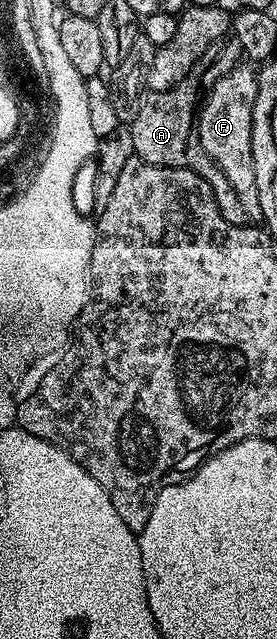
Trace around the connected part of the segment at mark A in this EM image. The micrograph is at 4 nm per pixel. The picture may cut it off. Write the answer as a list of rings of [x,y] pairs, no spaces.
[[[234,38],[224,39],[221,46],[212,47],[205,53],[195,71],[189,73],[180,84],[173,86],[168,92],[151,92],[148,100],[146,97],[140,103],[138,114],[129,124],[135,147],[134,155],[138,159],[162,168],[188,168],[198,172],[201,178],[205,178],[205,182],[209,182],[215,195],[217,210],[221,210],[221,218],[234,224],[247,224],[249,218],[245,214],[245,206],[241,206],[237,194],[233,194],[233,186],[229,186],[225,174],[221,174],[221,170],[209,158],[209,154],[203,152],[199,141],[197,113],[201,107],[199,80],[204,80],[204,85],[207,86],[217,83],[240,63],[242,56],[241,46]]]

